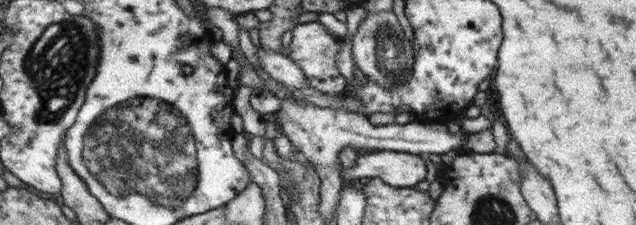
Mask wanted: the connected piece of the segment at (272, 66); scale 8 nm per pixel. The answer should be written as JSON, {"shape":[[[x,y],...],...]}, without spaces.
{"shape":[[[260,46],[256,48],[262,69],[280,82],[290,96],[295,89],[307,89],[309,82],[304,71],[285,52],[277,53]]]}

